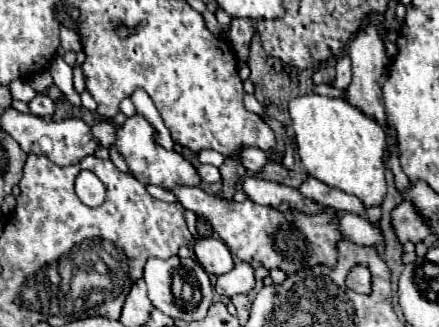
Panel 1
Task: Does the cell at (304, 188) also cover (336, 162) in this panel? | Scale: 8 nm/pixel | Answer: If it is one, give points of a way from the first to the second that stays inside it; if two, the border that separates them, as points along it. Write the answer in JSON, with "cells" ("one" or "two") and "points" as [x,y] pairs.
{"cells":"two","points":[[308,176],[326,183],[329,187],[334,187],[349,195],[354,195],[357,199],[361,200],[361,203],[366,208]]}

